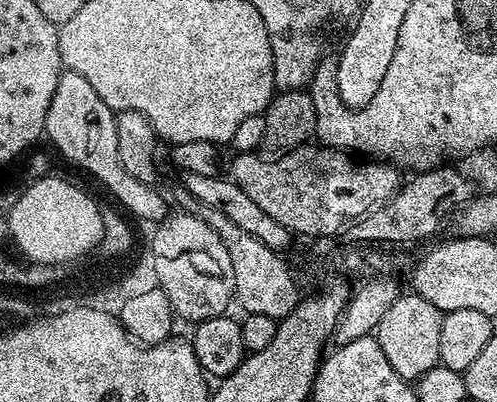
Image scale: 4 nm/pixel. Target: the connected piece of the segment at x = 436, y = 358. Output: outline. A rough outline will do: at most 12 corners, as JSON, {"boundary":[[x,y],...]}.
{"boundary":[[398,293],[375,337],[401,378],[440,363],[443,311]]}

